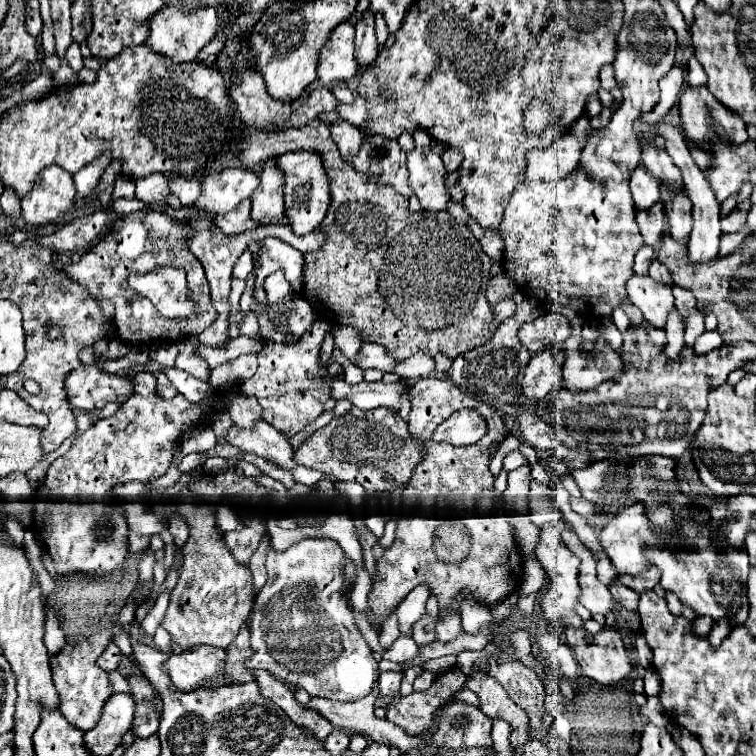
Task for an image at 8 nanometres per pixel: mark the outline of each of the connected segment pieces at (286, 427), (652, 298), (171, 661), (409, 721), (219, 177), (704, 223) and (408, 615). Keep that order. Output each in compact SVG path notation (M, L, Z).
M317 319L295 345L285 343L265 343L265 349L259 353L259 369L257 373L239 385L241 393L257 397L263 419L267 419L275 429L287 431L287 437L301 431L313 419L323 413L323 405L329 401L329 393L325 393L325 385L331 381L331 375L319 377L319 351L321 343L333 327L327 321Z
M633 275L627 281L627 293L629 293L631 303L643 311L647 323L651 323L657 329L665 327L665 319L673 311L671 287L653 283L649 275L645 277Z
M195 645L179 655L169 653L169 659L163 663L163 671L179 689L191 689L197 681L205 681L205 677L221 673L221 661L225 661L223 649Z
M453 667L437 675L433 687L423 693L413 691L411 695L401 695L397 703L387 705L387 721L399 725L407 735L425 735L433 729L435 717L445 703L451 701L451 695L463 689L467 675Z
M223 169L215 175L201 177L201 195L193 203L211 215L227 213L247 199L259 185L259 177L245 169Z
M659 123L659 131L661 135L665 137L665 143L667 143L667 153L671 155L673 163L681 169L683 173L683 183L685 183L685 191L687 191L687 197L691 199L693 203L693 233L691 233L691 239L689 239L689 255L691 255L691 261L695 263L701 263L701 261L709 261L709 259L715 259L717 253L719 253L719 239L721 239L721 229L719 229L719 221L721 221L721 203L715 199L713 195L713 189L709 187L709 181L705 179L703 171L695 165L695 161L691 159L687 147L685 147L685 141L683 141L683 135L667 125L667 123Z
M417 585L417 589L413 589L405 601L397 607L395 615L397 615L397 621L399 621L399 631L401 635L413 635L411 633L411 627L425 615L425 601L429 599L431 591Z

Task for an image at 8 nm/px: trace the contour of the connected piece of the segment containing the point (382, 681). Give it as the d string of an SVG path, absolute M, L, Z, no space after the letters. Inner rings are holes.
M381 673L379 677L379 687L381 687L381 697L389 697L389 695L397 695L399 687L403 681L403 673Z

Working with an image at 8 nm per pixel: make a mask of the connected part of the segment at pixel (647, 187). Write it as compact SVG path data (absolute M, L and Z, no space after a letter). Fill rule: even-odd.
M637 167L631 177L631 193L639 211L649 211L659 203L659 179L653 177L647 169Z

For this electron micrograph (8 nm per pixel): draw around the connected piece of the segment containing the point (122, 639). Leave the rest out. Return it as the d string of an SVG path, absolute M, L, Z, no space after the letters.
M120 632L116 638L115 638L115 644L120 648L122 654L128 656L131 661L135 664L135 661L133 659L132 653L133 649L131 647L131 644L129 642L129 637L127 633Z

